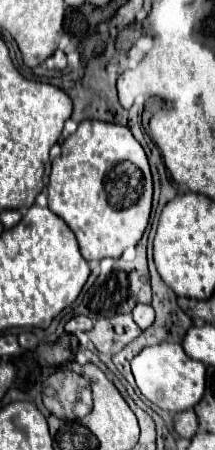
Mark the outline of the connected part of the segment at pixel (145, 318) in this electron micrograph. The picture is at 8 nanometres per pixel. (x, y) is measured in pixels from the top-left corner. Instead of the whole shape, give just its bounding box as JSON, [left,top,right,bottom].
[133,305,155,329]

